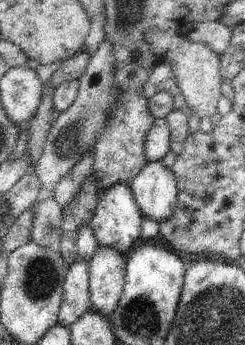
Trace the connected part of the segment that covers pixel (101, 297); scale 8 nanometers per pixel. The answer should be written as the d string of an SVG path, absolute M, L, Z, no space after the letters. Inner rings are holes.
M99 247L89 265L90 309L110 320L122 295L128 256Z

